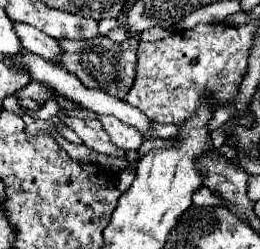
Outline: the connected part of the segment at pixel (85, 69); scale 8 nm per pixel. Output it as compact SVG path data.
M132 33L130 39L126 39L124 43L114 43L108 37L100 37L100 39L92 39L88 43L84 41L64 41L58 39L60 45L60 53L58 53L58 61L70 71L74 73L86 87L94 87L94 89L102 89L112 97L124 99L126 93L130 91L132 83L134 83L134 61L136 61L136 51L140 45L138 33Z

